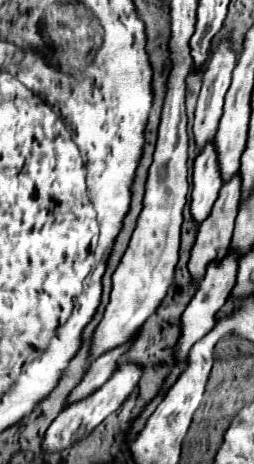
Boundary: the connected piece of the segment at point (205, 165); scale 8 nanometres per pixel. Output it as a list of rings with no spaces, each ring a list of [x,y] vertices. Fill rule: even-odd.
[[[207,142],[203,150],[197,152],[193,162],[193,192],[191,192],[191,216],[197,224],[207,218],[219,188],[223,186],[221,172],[219,172],[219,158],[215,150],[215,142]]]

